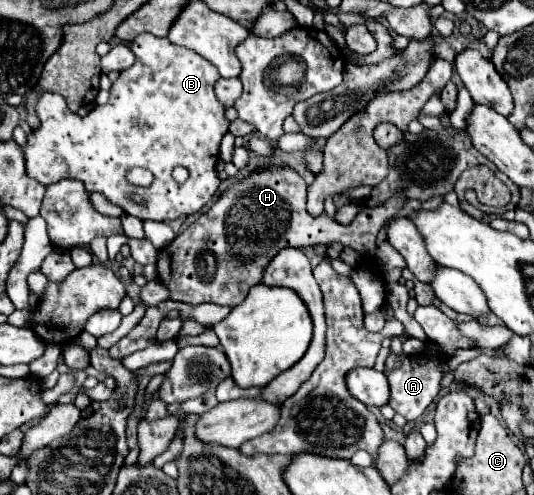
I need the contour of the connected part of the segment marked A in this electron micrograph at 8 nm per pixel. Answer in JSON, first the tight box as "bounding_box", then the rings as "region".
{"bounding_box":[388,360,442,422],"region":[[[404,360],[404,364],[388,376],[390,382],[390,406],[402,414],[408,422],[420,418],[428,404],[440,392],[442,370],[434,364],[414,364]]]}

